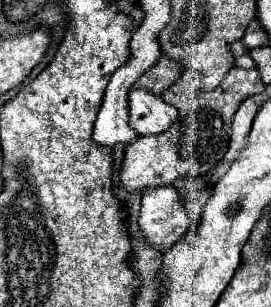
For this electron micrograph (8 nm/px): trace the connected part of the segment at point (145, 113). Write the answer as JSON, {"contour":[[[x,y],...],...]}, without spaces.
{"contour":[[[147,89],[129,91],[129,125],[139,135],[157,135],[167,131],[177,117],[177,109]]]}

